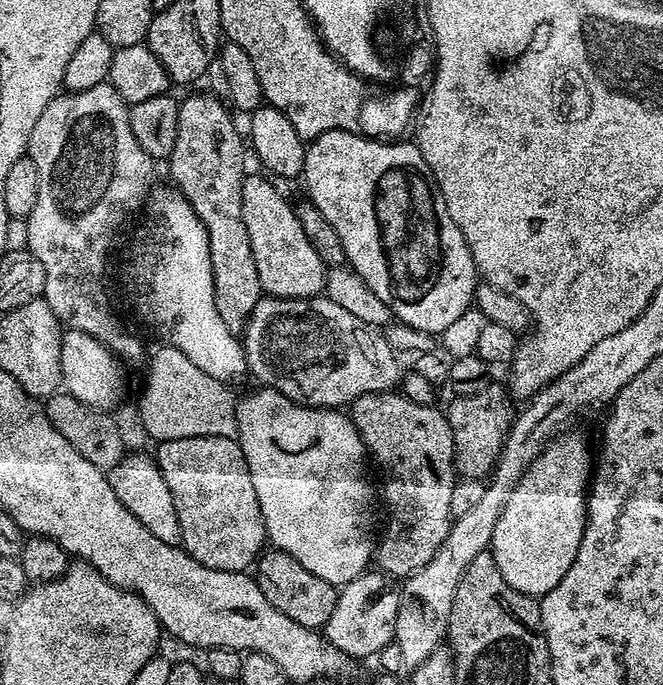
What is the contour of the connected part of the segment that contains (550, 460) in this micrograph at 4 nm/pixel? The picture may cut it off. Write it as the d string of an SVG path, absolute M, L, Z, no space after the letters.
M572 431L555 437L529 464L490 534L490 551L498 570L502 570L502 578L527 596L542 597L566 578L584 537L594 452Z

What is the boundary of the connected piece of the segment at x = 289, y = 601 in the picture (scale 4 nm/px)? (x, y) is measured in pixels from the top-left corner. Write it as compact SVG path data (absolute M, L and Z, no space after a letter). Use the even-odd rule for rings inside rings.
M272 550L261 555L254 565L254 579L257 586L266 594L266 598L282 614L294 618L307 628L323 629L328 619L334 614L334 608L340 598L337 585L318 578L318 574L310 574L302 562L298 562L288 552ZM269 555L269 556L268 556Z

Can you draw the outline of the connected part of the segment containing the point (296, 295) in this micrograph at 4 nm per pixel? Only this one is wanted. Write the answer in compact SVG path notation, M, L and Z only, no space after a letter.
M245 175L242 186L242 222L246 222L246 234L250 238L250 250L254 256L254 266L258 266L260 287L267 295L280 296L284 300L306 300L324 292L326 266L318 258L318 250L310 246L310 238L302 234L302 226L296 217L295 207L284 201L284 196L271 184L267 175Z

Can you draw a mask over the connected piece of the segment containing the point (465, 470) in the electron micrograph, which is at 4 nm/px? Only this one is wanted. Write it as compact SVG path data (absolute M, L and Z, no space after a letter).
M488 386L483 392L449 399L446 415L454 438L457 477L483 481L496 466L514 419L514 408L508 405L509 393L500 388Z

